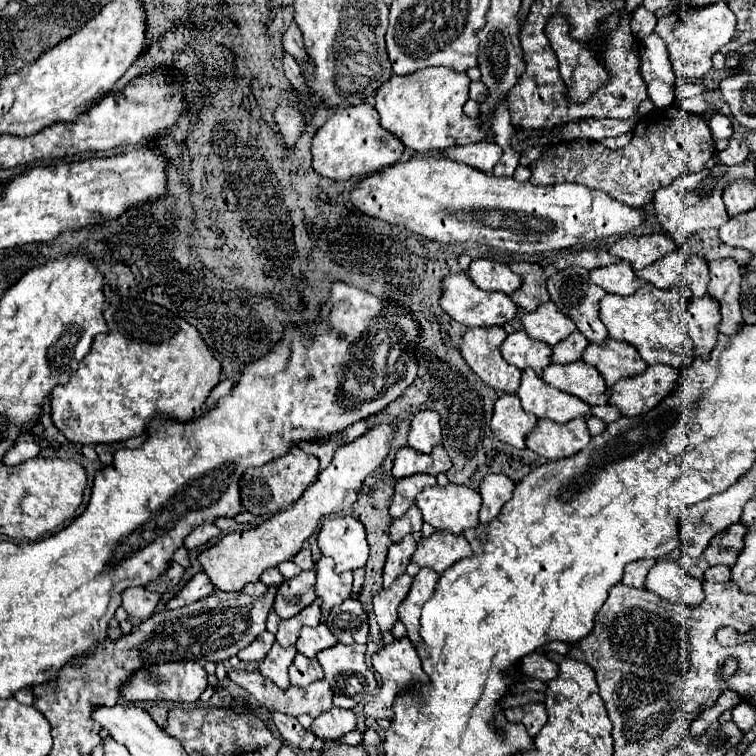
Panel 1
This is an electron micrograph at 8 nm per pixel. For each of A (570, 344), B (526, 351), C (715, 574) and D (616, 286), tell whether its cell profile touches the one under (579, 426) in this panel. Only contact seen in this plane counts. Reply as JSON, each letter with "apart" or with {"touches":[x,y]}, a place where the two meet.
{"A":"apart","B":"apart","C":"apart","D":"apart"}

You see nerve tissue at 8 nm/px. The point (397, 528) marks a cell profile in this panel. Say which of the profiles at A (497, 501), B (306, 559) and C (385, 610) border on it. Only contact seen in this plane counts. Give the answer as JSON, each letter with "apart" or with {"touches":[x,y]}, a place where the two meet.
{"A":"apart","B":"apart","C":"apart"}

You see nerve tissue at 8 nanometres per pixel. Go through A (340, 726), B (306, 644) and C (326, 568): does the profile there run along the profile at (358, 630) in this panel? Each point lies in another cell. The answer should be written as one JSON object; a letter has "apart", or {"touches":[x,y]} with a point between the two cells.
{"A":"apart","B":{"touches":[331,631]},"C":{"touches":[338,604]}}

